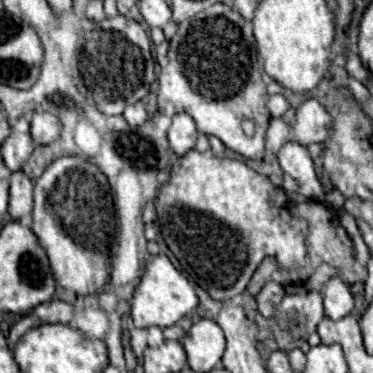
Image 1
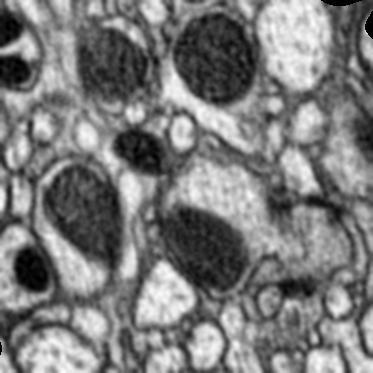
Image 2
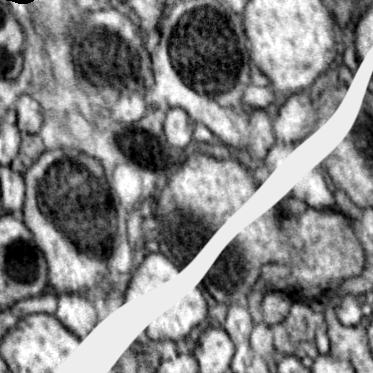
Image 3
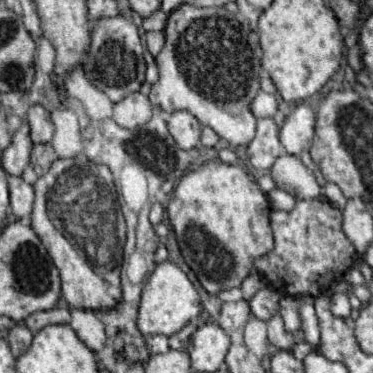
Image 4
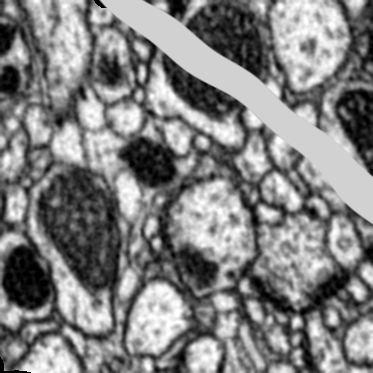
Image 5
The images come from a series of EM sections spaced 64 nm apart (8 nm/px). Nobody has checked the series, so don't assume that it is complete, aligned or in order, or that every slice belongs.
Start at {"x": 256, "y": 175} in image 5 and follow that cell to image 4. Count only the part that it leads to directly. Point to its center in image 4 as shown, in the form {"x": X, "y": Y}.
{"x": 263, "y": 153}

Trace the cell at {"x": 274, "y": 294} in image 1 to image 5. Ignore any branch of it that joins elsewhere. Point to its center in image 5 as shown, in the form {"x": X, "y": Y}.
{"x": 254, "y": 307}

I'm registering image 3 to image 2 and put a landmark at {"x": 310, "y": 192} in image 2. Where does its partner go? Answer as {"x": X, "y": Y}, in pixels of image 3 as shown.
{"x": 321, "y": 200}

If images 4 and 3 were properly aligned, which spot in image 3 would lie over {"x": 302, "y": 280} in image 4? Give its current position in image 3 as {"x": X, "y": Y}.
{"x": 312, "y": 288}

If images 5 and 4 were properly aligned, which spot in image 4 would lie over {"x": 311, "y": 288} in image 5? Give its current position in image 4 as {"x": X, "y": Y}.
{"x": 321, "y": 276}

